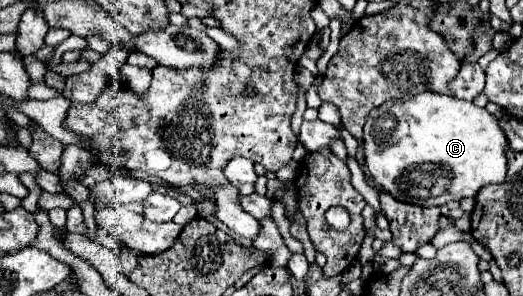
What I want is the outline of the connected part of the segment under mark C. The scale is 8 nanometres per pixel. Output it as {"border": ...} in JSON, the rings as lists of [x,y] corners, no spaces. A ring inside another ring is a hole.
{"border":[[[423,92],[407,100],[389,100],[373,108],[363,124],[365,166],[373,182],[393,198],[415,206],[441,206],[451,200],[473,198],[481,186],[499,184],[507,174],[507,140],[497,118],[473,102],[439,92]]]}

